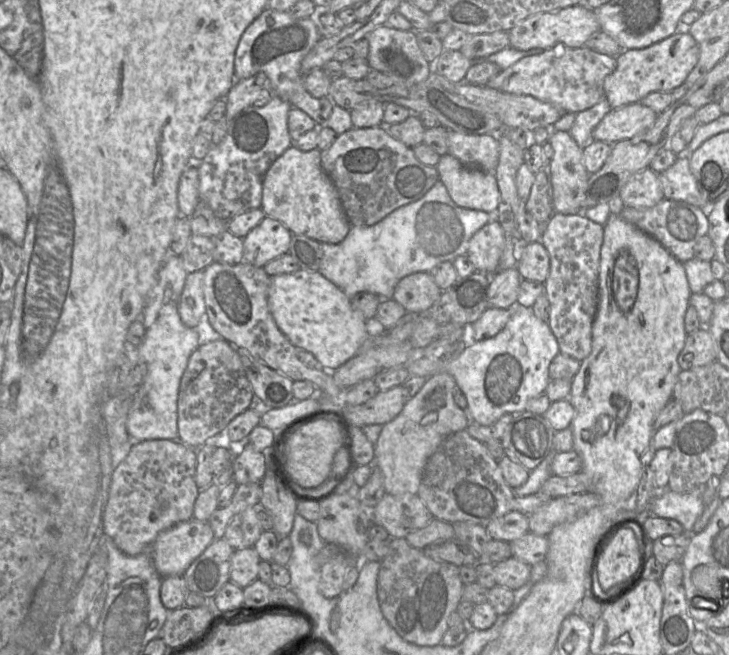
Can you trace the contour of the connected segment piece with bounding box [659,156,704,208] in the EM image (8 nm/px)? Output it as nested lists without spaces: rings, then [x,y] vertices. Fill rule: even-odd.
[[[678,156],[670,168],[659,174],[659,179],[665,199],[704,208],[704,197],[698,189],[687,156]]]

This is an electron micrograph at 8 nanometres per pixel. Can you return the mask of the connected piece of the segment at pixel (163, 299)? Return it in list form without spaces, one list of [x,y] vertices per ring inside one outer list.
[[[168,254],[141,316],[146,333],[142,344],[135,348],[138,360],[147,366],[147,373],[132,398],[127,416],[127,431],[134,441],[176,439],[178,436],[179,386],[191,354],[199,347],[196,327],[186,326],[178,312],[187,276],[182,255]]]

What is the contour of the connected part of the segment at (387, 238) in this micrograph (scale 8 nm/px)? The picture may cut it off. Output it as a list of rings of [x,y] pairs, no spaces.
[[[439,180],[421,199],[396,209],[380,222],[370,227],[351,226],[348,235],[339,244],[321,243],[323,257],[318,271],[350,298],[360,292],[369,292],[381,299],[392,299],[395,287],[402,278],[429,272],[440,263],[452,262],[466,255],[470,239],[493,220],[493,215],[459,207]]]

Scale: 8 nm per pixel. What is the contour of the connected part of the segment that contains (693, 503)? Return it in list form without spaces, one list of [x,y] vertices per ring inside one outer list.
[[[703,488],[688,493],[676,493],[669,489],[660,490],[651,505],[651,514],[679,522],[684,533],[694,534],[693,527],[705,510]]]

